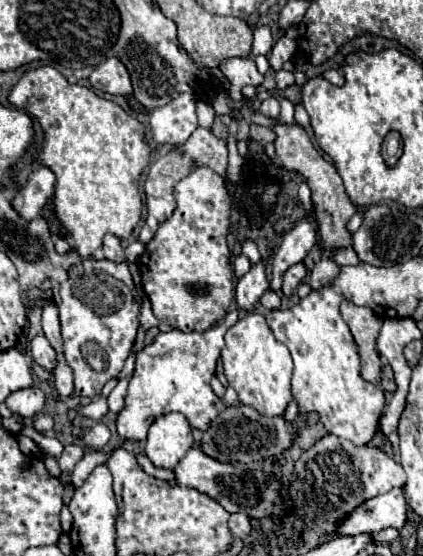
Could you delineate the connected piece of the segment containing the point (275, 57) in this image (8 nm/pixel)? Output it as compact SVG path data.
M283 36L283 38L273 46L273 50L271 50L271 54L269 54L269 64L271 64L271 68L273 68L273 70L281 70L283 64L287 64L287 62L295 56L295 52L297 52L295 40Z

